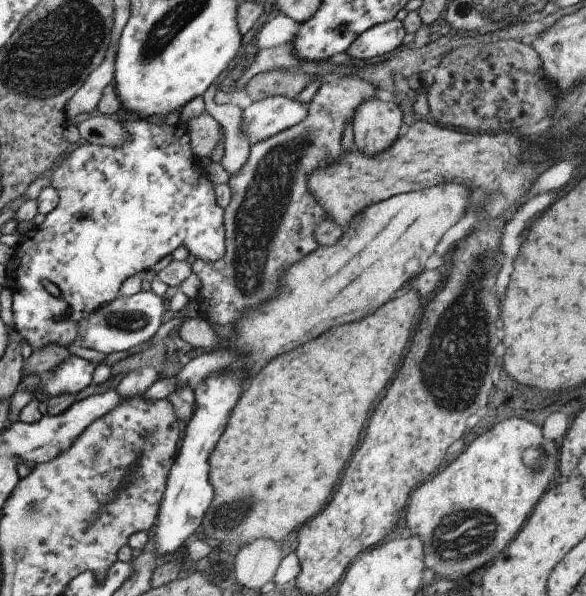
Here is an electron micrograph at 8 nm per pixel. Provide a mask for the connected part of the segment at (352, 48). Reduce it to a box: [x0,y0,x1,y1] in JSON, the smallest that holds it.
[345,20,405,61]

